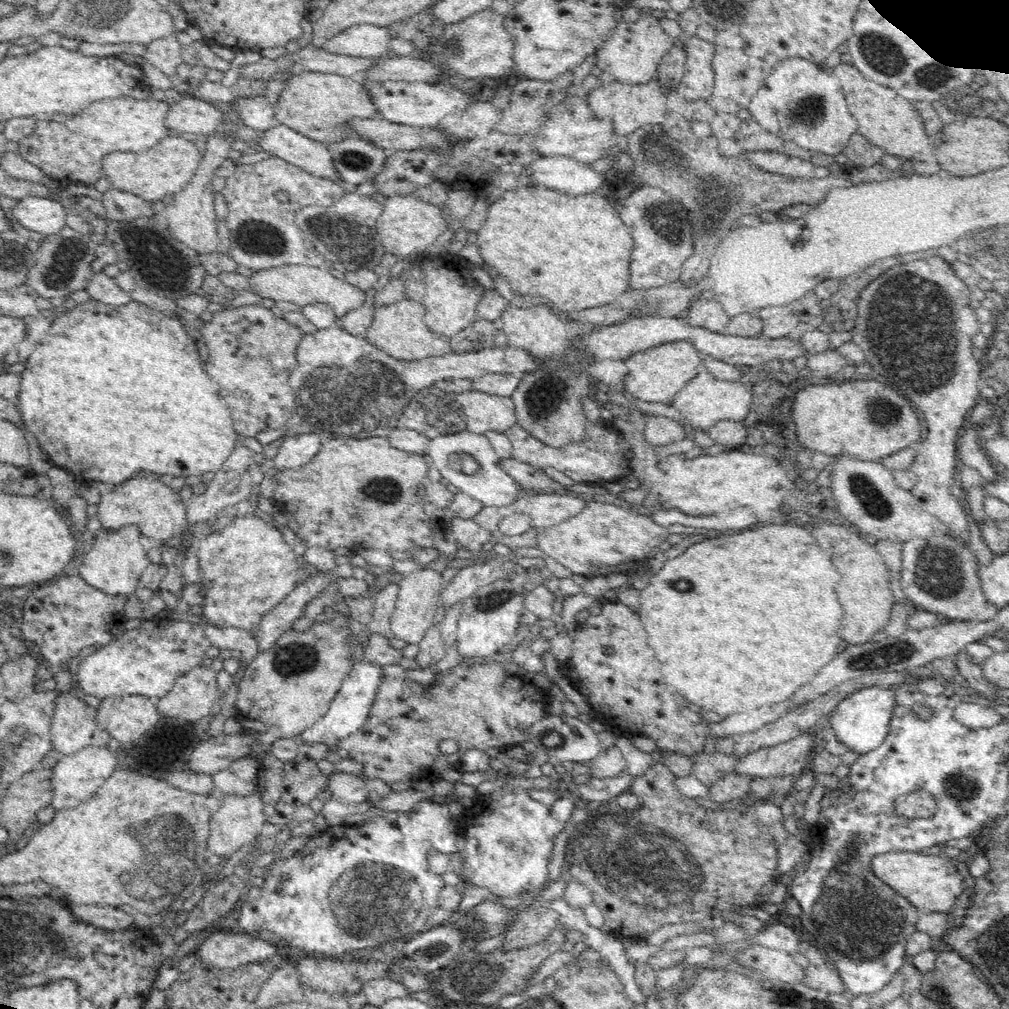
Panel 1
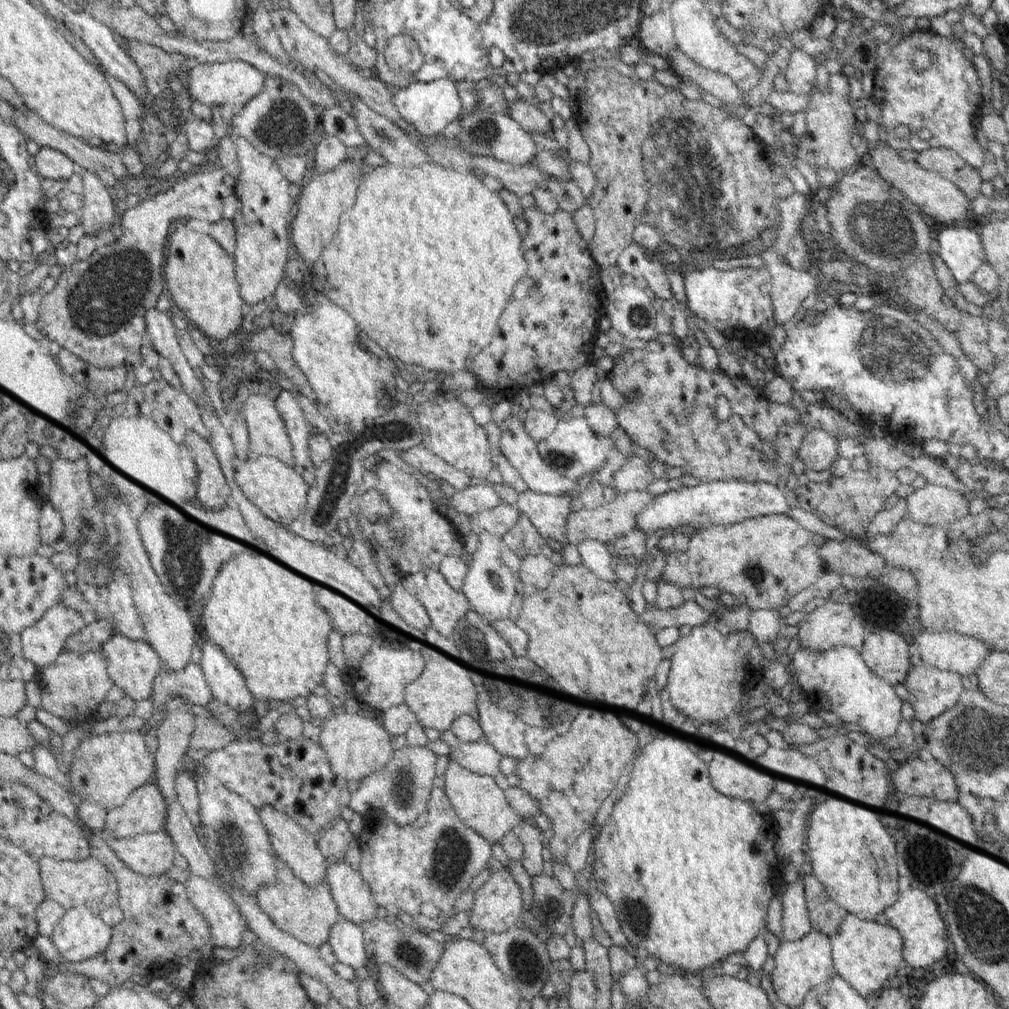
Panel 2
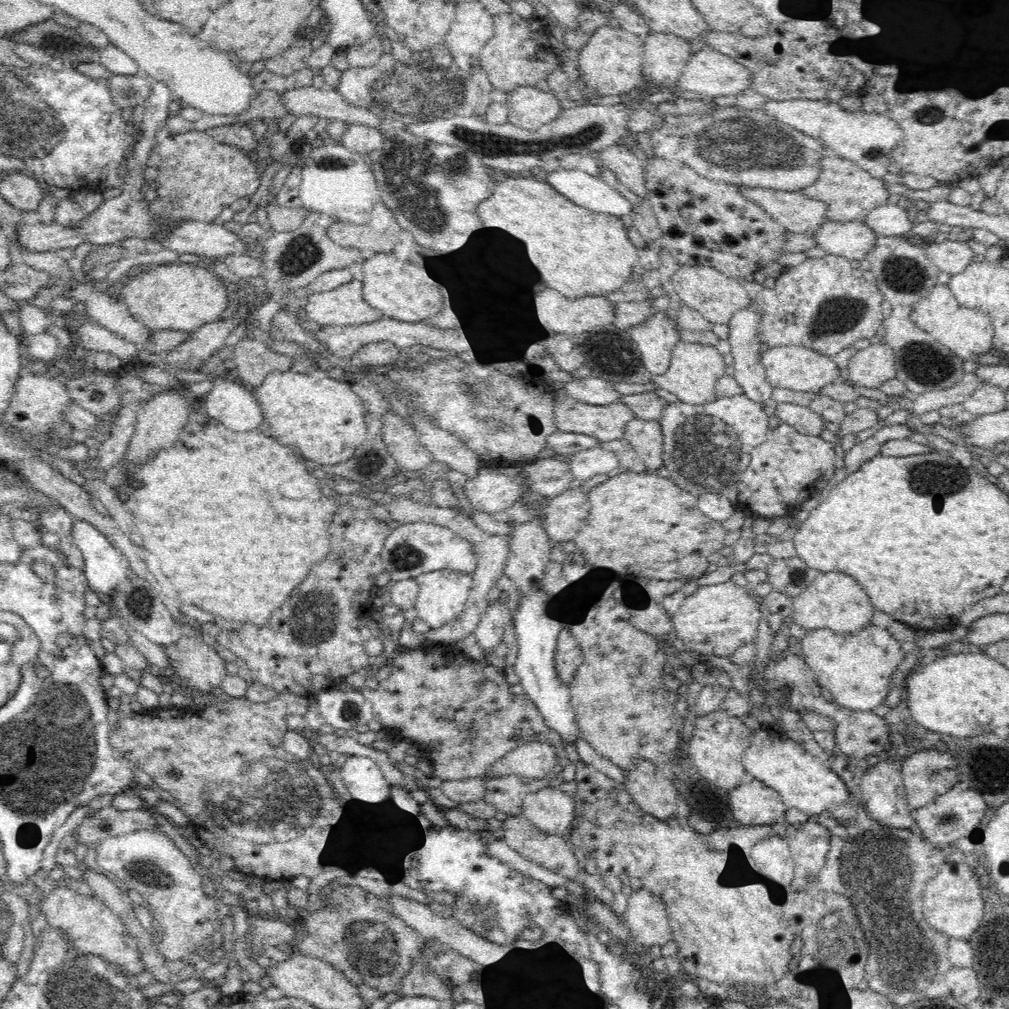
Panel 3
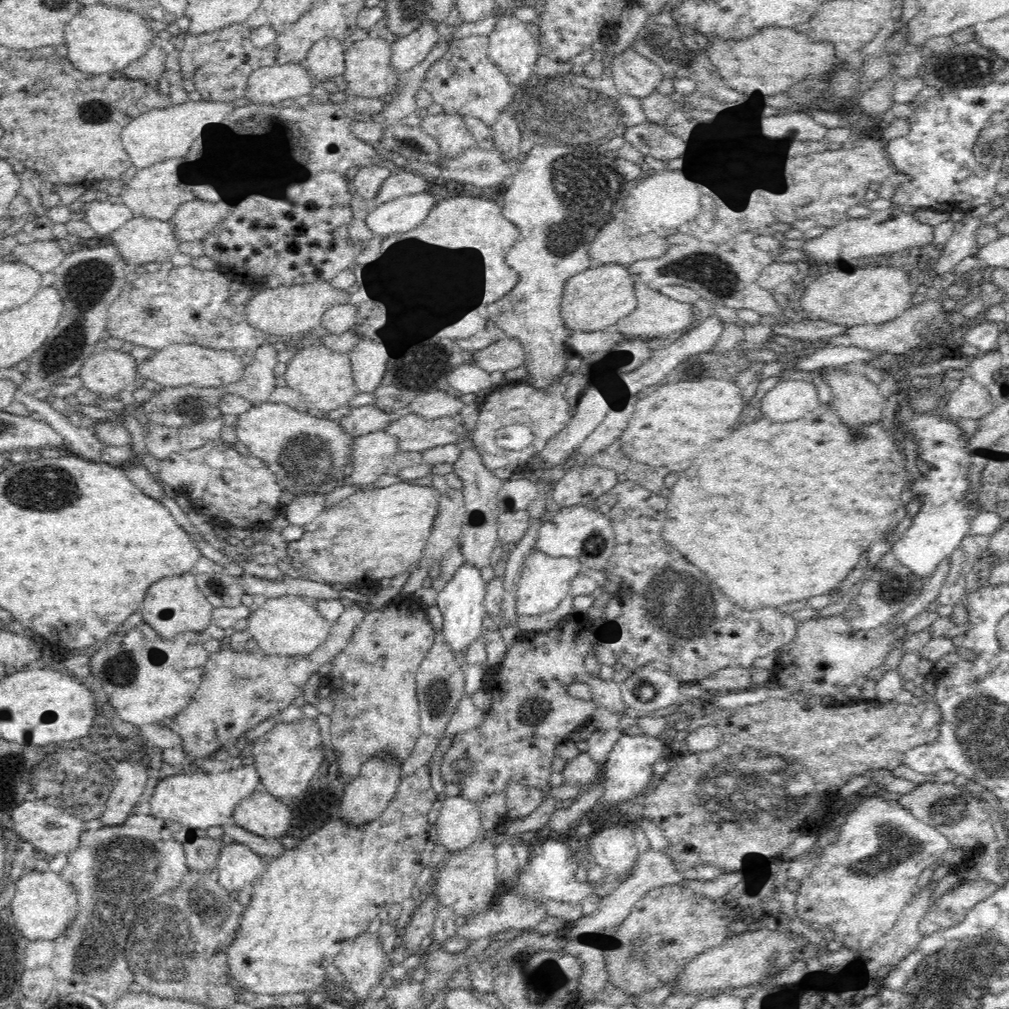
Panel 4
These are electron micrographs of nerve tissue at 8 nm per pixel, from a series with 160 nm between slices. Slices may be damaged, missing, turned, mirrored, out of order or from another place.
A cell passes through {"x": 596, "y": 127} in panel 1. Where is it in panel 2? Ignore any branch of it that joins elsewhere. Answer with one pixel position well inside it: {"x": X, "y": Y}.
{"x": 190, "y": 682}

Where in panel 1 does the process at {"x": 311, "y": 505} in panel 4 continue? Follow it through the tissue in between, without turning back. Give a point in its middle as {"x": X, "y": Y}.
{"x": 298, "y": 451}

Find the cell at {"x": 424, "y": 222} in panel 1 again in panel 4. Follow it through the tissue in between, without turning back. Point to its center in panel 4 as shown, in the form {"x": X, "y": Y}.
{"x": 288, "y": 310}

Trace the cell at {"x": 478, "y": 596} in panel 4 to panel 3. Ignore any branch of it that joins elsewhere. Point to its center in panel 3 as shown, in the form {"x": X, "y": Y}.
{"x": 537, "y": 623}

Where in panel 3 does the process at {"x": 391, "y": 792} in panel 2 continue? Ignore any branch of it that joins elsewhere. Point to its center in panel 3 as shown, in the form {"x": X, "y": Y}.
{"x": 744, "y": 341}

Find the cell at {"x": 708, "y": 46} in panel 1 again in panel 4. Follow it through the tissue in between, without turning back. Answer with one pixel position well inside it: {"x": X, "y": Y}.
{"x": 511, "y": 48}

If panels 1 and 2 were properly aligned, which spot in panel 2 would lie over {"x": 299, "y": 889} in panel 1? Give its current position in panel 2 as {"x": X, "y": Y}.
{"x": 936, "y": 421}

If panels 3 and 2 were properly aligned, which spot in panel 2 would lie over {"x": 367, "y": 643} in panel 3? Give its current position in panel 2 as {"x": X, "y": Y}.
{"x": 574, "y": 359}

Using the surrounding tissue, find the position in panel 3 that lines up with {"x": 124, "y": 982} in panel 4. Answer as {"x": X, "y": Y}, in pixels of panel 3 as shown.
{"x": 876, "y": 979}

